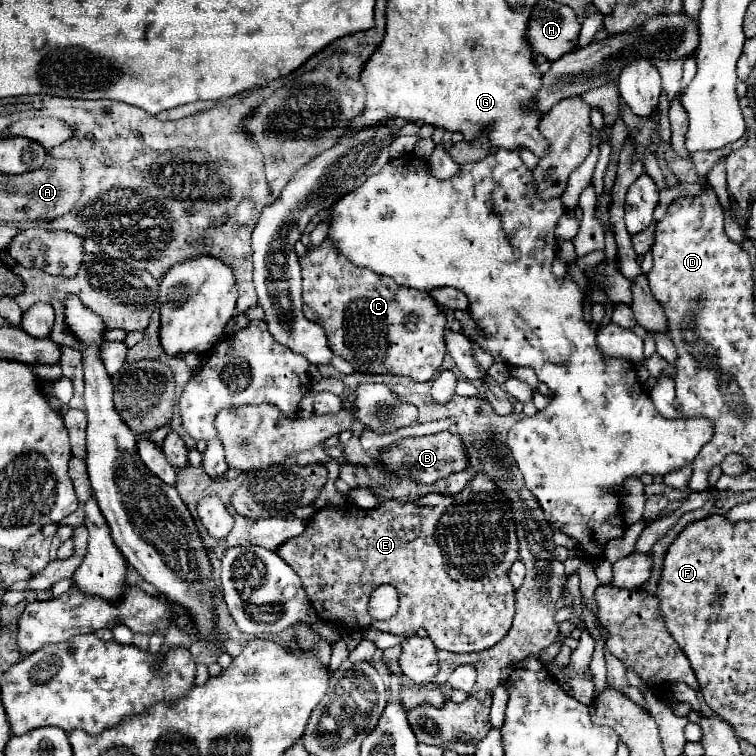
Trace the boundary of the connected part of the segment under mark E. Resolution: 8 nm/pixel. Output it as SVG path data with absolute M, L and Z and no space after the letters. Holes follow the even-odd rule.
M477 473L467 487L457 493L457 495L441 495L441 493L431 493L427 495L427 499L419 499L419 501L407 501L407 503L399 503L397 499L387 499L381 505L377 505L375 509L359 509L355 505L349 505L345 509L319 509L305 525L305 531L293 539L289 539L287 543L283 543L279 547L279 557L301 577L303 581L303 589L307 591L311 603L315 605L321 621L325 623L333 623L341 633L351 633L351 631L359 631L365 627L373 627L385 633L405 633L405 635L413 635L417 633L419 627L429 629L429 637L433 639L437 649L445 649L445 651L453 651L453 653L473 653L473 651L483 651L483 649L491 649L493 645L497 645L511 629L513 623L513 615L515 615L515 589L509 583L509 567L517 561L519 557L519 541L515 535L515 521L513 521L513 513L511 513L511 503L505 497L505 493L497 487L497 483L493 479L489 479L489 475L485 473ZM379 585L393 585L397 589L399 595L399 609L397 609L397 617L391 617L389 621L377 621L369 615L367 611L367 603L369 597L373 593L373 589L377 589Z

